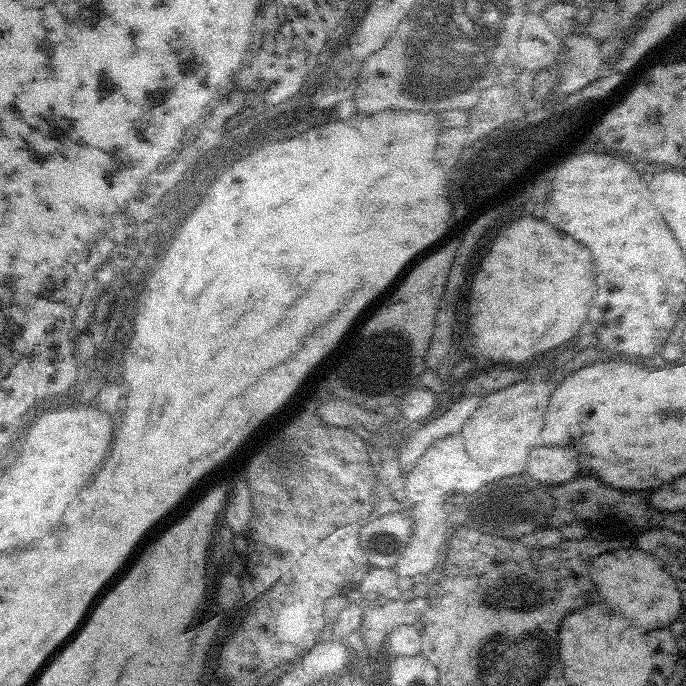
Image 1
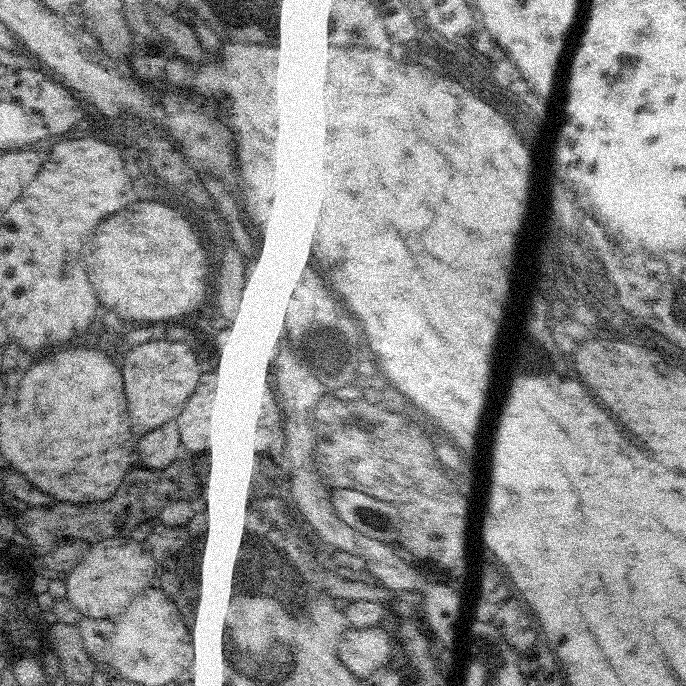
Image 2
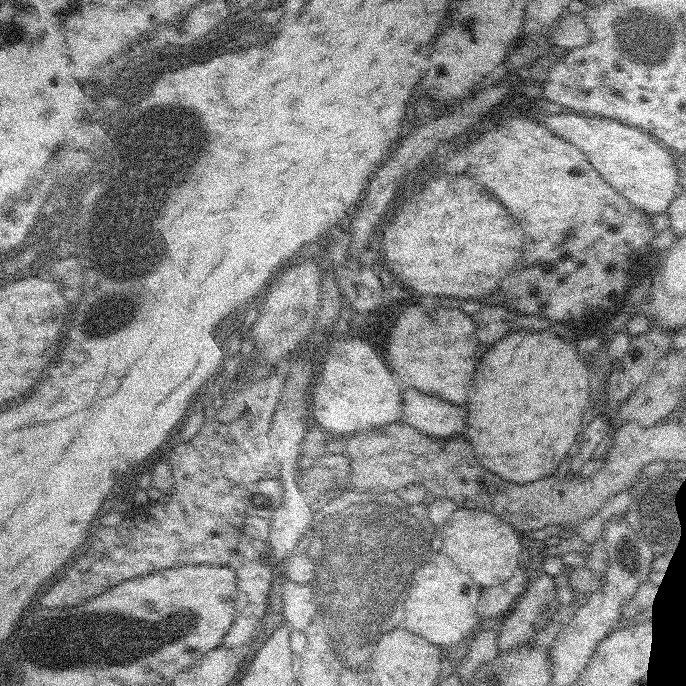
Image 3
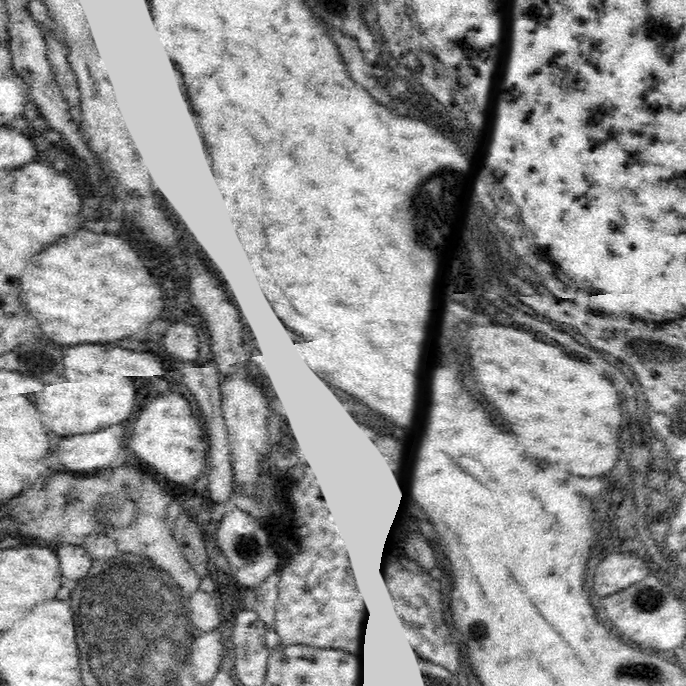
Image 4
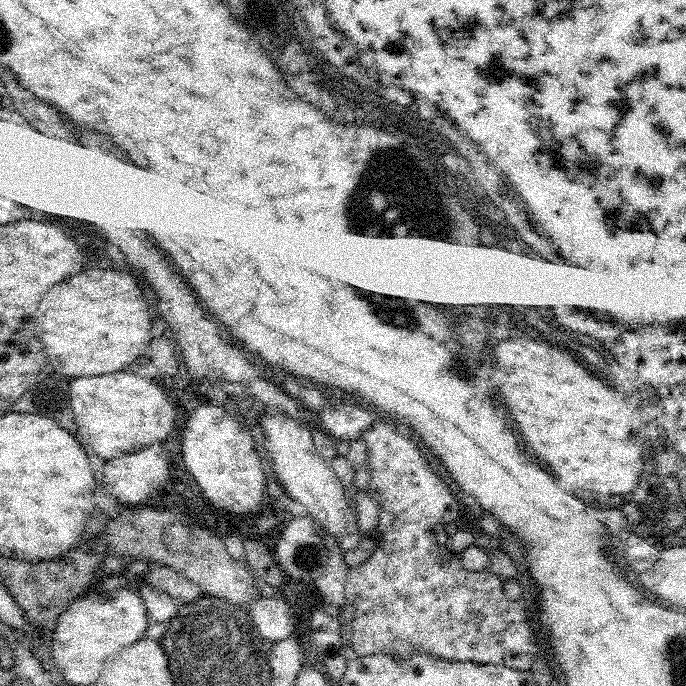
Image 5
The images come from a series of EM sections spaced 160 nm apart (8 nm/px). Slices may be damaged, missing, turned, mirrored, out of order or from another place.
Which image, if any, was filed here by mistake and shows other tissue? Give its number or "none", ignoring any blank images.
none

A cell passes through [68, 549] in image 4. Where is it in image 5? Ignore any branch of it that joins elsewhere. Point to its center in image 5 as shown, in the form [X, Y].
[160, 608]

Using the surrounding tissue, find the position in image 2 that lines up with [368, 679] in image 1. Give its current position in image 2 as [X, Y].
[423, 653]

